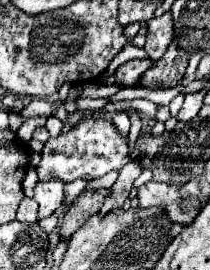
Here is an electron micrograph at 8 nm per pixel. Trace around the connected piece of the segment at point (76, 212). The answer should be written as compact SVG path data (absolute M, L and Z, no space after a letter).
M101 188L101 190L83 190L71 204L69 210L65 212L63 224L59 226L59 238L61 240L69 240L71 234L85 224L85 220L93 214L99 212L99 208L103 206L103 202L111 196L111 188Z

